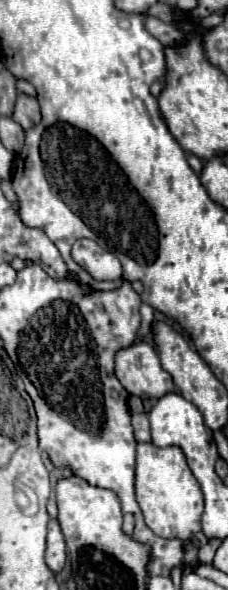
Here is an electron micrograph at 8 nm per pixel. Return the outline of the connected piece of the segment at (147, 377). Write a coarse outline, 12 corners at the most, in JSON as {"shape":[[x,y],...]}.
{"shape":[[143,340],[115,354],[115,376],[129,394],[161,398],[171,376]]}

